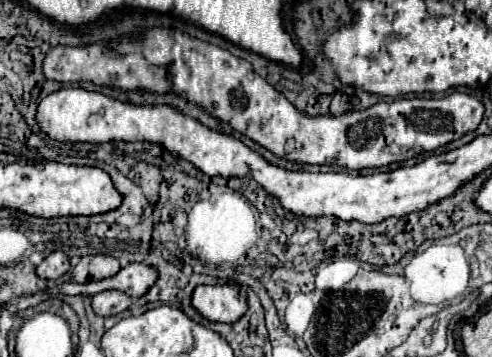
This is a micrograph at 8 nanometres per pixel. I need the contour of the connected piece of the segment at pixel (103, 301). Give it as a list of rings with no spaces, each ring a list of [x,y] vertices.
[[[102,291],[92,297],[94,311],[104,317],[126,311],[130,307],[130,303],[132,303],[132,297],[126,295],[124,291]]]

